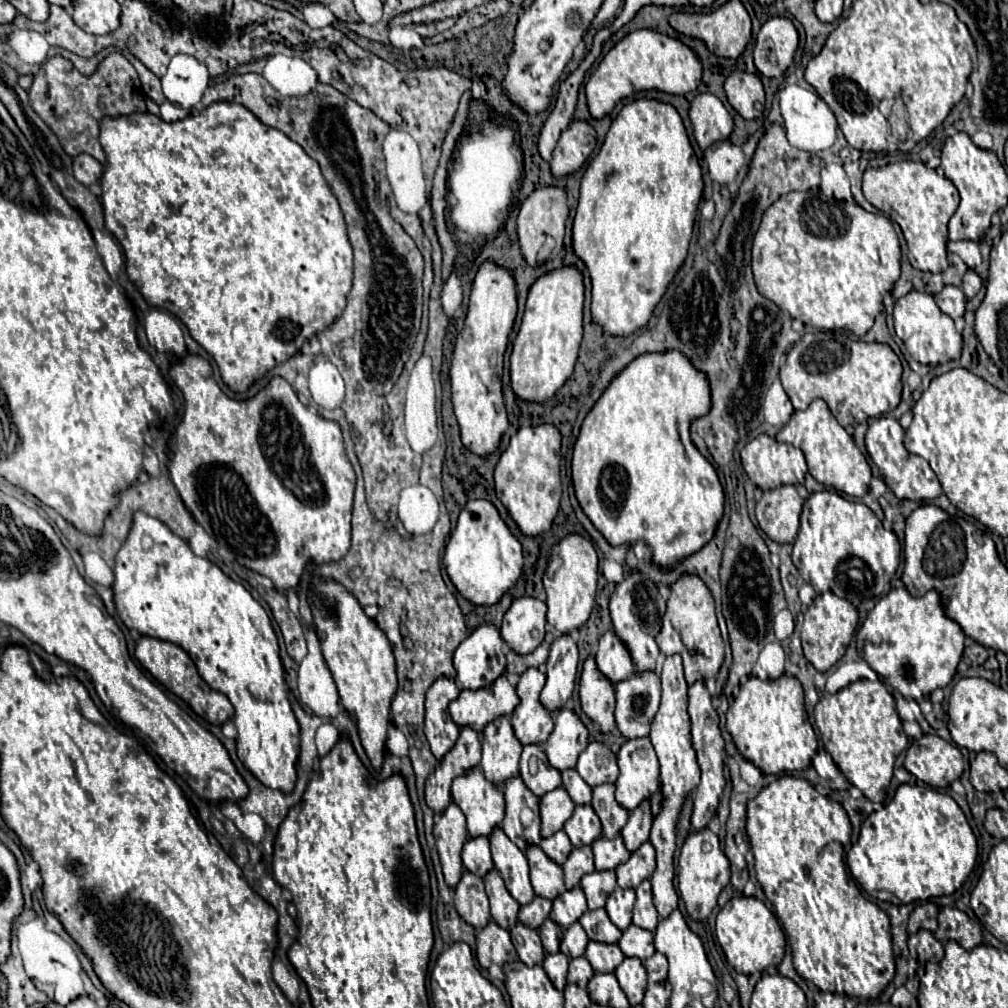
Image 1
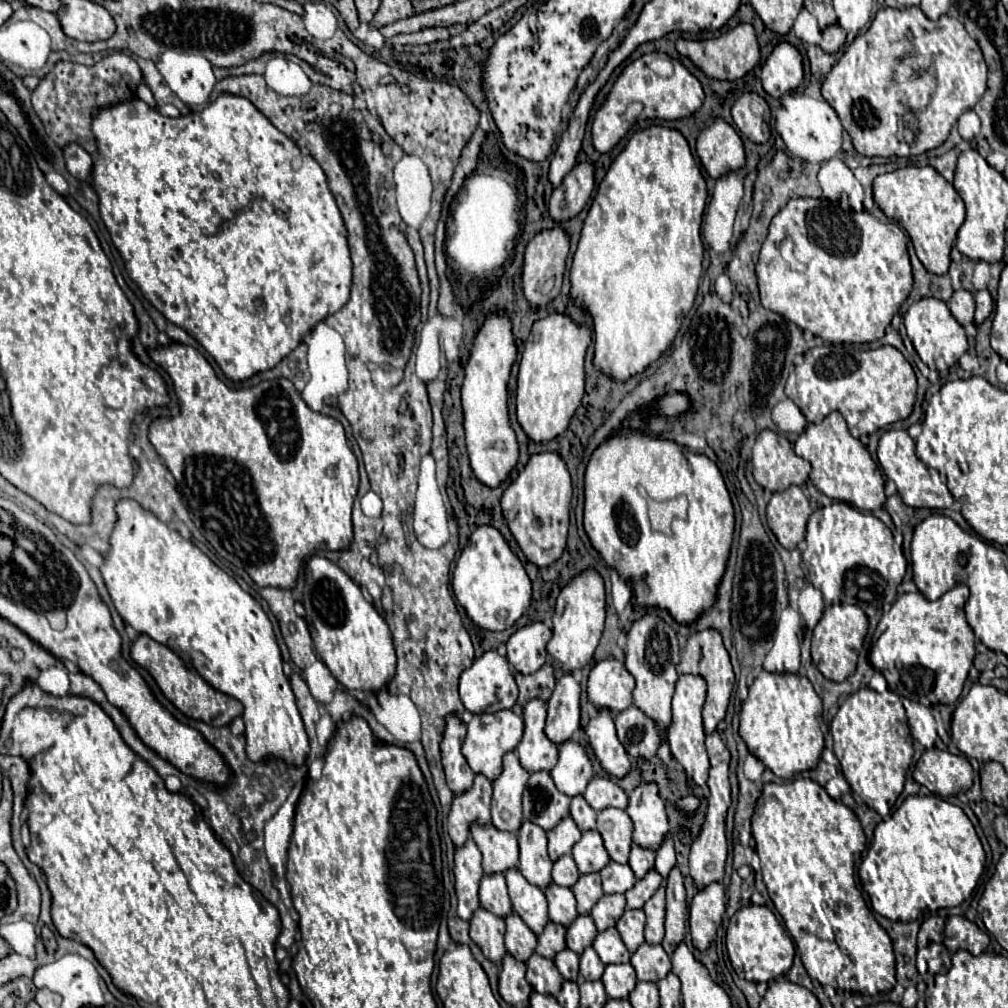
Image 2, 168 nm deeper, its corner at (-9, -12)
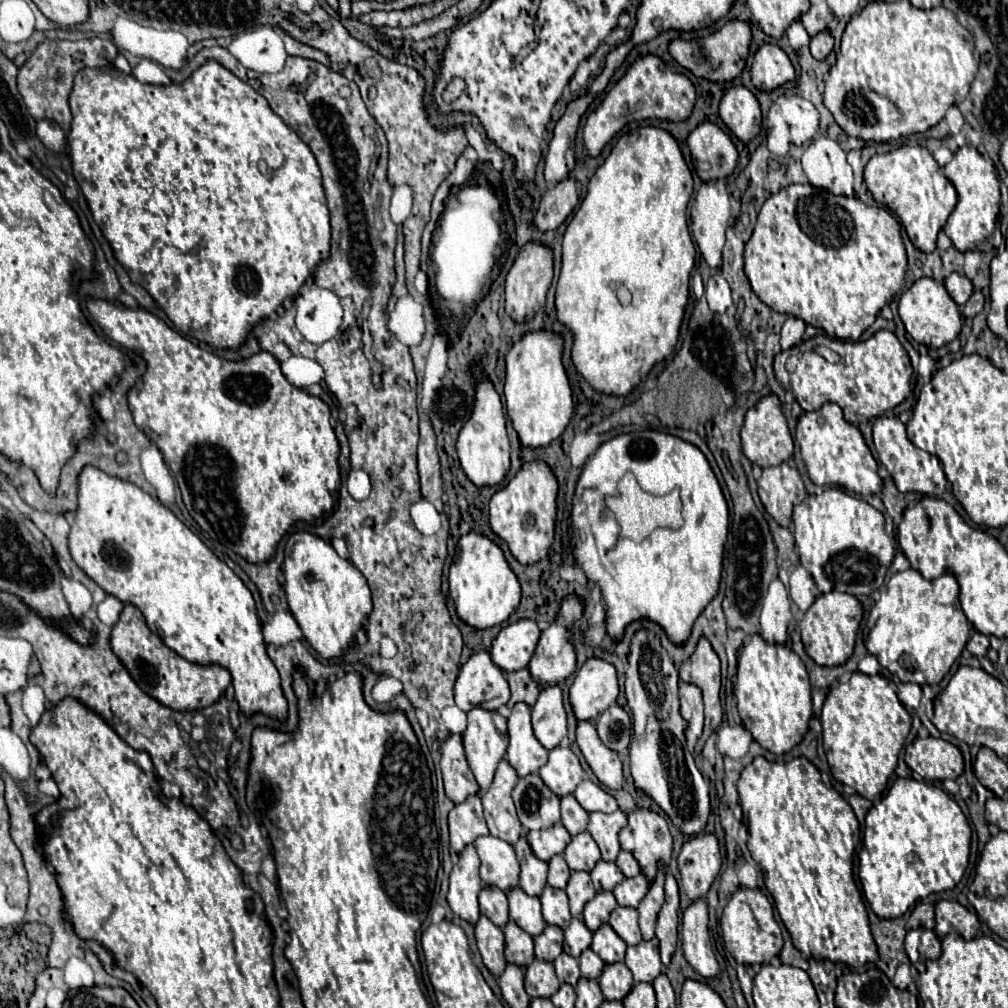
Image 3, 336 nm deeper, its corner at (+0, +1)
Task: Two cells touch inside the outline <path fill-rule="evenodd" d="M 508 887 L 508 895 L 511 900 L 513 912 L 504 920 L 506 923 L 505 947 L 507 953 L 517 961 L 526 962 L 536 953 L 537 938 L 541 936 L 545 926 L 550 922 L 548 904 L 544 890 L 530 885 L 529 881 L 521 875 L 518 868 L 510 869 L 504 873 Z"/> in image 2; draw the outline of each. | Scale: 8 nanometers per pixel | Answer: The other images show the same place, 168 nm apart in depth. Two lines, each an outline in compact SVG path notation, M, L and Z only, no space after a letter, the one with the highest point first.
M518 868L504 873L513 912L535 933L541 936L550 922L544 890L530 885Z
M512 912L504 920L506 923L505 947L507 953L517 961L526 962L536 953L538 936L527 927L517 913Z

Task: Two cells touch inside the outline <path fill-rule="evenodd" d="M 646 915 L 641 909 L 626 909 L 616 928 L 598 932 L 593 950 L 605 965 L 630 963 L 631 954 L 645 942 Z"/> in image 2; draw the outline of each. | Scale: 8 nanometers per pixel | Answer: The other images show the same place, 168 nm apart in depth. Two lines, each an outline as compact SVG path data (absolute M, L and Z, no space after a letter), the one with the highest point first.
M626 909L625 913L616 923L616 929L621 935L626 949L632 953L645 942L644 929L646 927L646 915L641 909Z
M616 928L598 932L592 946L605 965L630 963L631 952L626 949Z

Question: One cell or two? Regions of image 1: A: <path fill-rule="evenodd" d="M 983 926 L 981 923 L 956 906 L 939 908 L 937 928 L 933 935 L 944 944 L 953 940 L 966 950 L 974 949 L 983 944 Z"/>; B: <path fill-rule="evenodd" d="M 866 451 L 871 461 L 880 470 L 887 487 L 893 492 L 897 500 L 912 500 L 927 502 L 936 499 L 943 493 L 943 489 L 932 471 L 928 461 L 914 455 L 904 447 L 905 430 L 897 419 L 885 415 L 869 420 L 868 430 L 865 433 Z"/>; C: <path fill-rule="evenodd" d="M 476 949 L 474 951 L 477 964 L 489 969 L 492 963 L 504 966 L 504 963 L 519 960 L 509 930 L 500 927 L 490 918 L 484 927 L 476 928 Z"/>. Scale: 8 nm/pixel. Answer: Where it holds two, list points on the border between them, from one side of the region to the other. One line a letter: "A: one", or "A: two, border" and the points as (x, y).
A: one
B: one
C: one

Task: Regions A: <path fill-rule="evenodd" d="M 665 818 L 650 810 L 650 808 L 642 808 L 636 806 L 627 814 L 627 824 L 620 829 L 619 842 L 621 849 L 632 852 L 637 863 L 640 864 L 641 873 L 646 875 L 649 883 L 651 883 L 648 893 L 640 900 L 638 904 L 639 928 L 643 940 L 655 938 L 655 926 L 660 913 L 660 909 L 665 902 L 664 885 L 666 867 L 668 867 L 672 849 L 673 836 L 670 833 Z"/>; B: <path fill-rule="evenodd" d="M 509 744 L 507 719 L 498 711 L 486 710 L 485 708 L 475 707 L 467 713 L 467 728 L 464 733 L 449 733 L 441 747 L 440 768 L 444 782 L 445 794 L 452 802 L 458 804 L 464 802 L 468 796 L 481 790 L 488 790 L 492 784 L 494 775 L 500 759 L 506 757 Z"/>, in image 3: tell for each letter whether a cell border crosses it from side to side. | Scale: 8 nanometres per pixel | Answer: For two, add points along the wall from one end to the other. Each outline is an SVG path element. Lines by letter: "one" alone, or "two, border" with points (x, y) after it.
A: two, border (665, 868), (661, 862), (657, 865), (657, 870), (651, 883)
B: two, border (462, 735), (461, 744), (465, 760), (480, 789)

